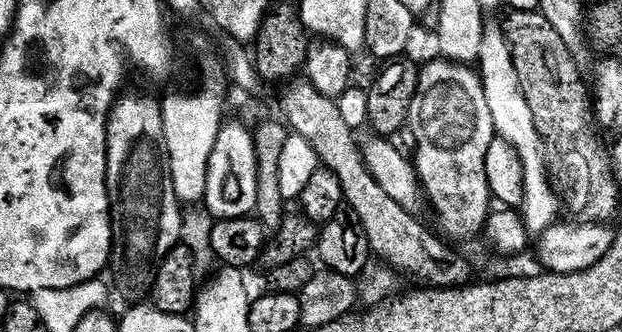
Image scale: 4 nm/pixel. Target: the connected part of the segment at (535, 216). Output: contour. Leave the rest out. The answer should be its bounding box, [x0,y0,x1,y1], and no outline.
[476,21,558,234]

